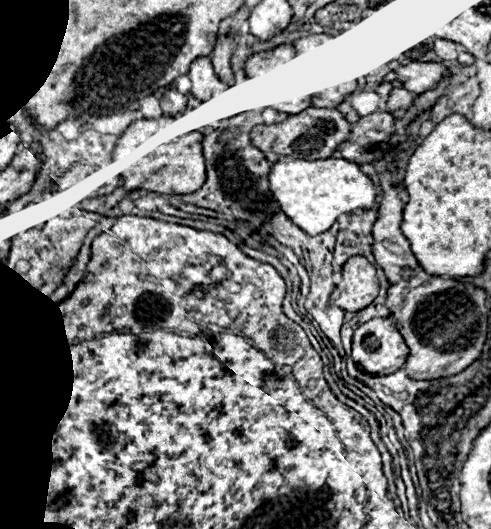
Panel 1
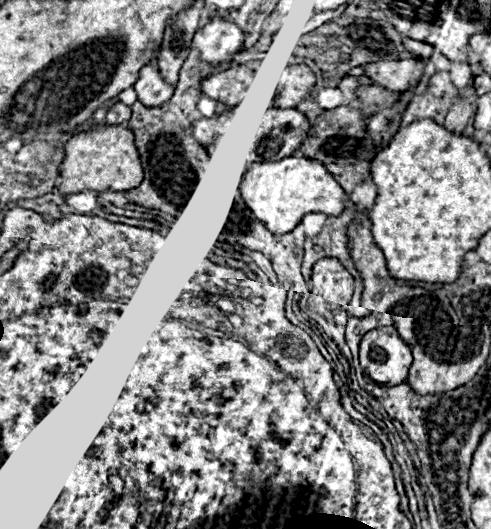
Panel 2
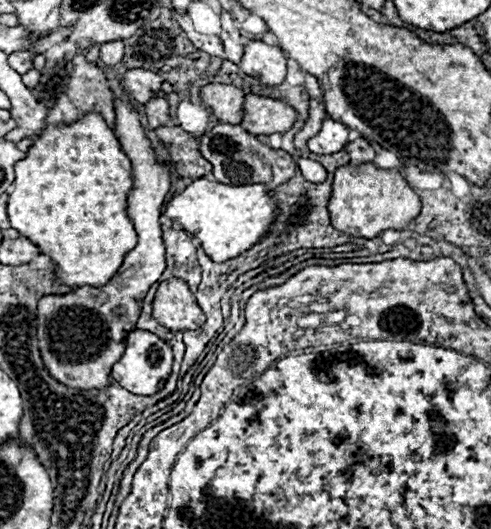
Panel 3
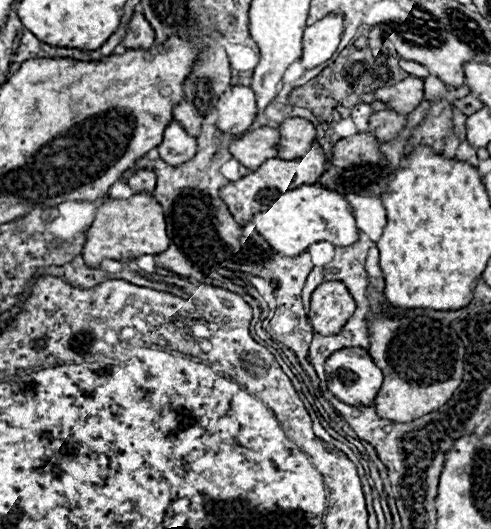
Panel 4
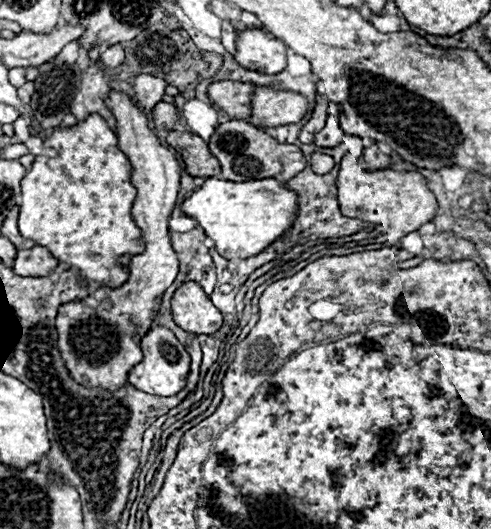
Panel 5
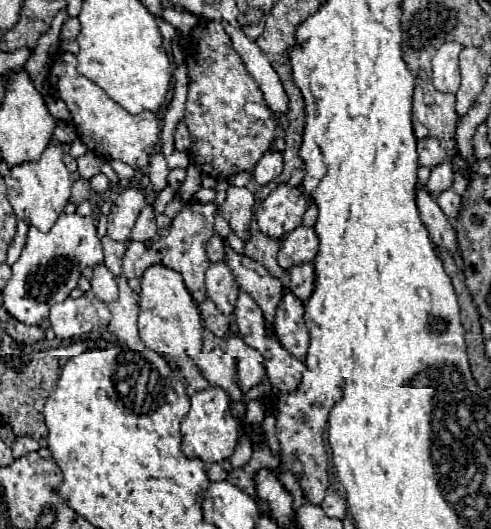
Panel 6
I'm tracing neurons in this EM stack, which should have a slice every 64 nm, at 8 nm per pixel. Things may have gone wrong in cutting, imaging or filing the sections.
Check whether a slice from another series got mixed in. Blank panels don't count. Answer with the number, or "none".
6

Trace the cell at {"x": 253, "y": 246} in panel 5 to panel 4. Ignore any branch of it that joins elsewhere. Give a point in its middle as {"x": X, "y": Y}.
{"x": 291, "y": 222}

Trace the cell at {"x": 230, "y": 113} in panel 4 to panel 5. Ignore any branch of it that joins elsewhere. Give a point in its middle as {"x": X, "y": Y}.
{"x": 257, "y": 51}

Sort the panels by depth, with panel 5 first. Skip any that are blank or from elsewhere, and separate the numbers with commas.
5, 3, 1, 2, 4

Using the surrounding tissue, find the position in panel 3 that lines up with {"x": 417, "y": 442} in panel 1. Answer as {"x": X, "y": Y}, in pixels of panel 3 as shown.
{"x": 99, "y": 457}

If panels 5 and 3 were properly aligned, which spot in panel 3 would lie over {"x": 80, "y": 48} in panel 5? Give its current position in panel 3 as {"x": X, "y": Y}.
{"x": 82, "y": 40}

